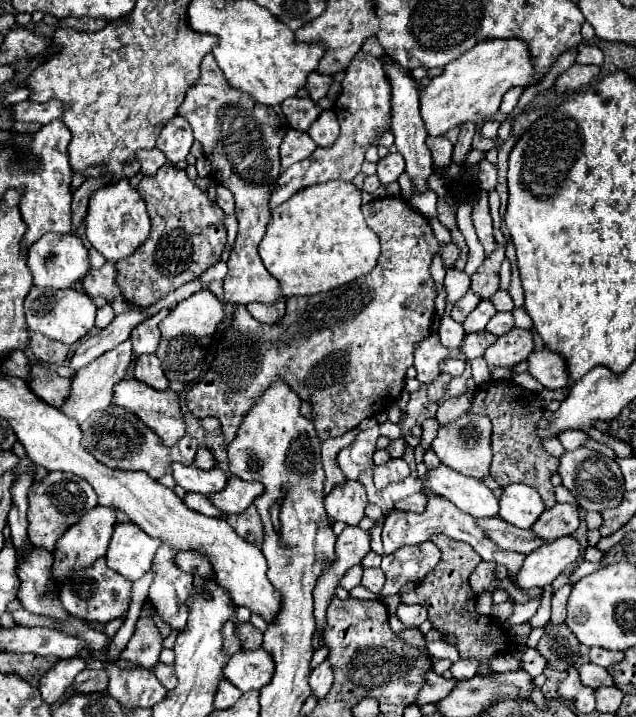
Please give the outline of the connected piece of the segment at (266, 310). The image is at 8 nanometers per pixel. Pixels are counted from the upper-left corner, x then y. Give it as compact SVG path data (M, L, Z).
M285 298L273 302L273 304L251 302L251 304L247 304L247 310L253 318L257 318L261 322L277 322L285 314Z

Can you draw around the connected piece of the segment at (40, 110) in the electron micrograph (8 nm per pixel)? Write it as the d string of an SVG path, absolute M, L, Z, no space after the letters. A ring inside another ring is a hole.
M25 100L25 102L11 106L13 122L33 122L33 124L41 124L41 126L59 118L61 112L63 112L63 108L61 108L61 102L57 102L57 100L49 100L45 104L35 104L31 100Z

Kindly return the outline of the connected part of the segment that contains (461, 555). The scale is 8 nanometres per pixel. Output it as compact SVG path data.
M433 534L431 542L441 550L441 560L433 568L433 572L429 572L429 576L425 576L425 580L415 590L401 594L401 602L425 606L429 612L427 620L433 624L433 628L439 630L447 640L455 640L455 648L461 658L479 660L479 664L481 664L481 668L477 672L479 676L489 676L491 674L491 670L489 670L491 658L501 652L511 652L515 646L509 640L509 634L503 626L495 624L491 616L481 616L475 610L477 594L471 590L469 576L481 562L481 556L477 556L477 552L473 552L473 548L469 544L457 542L443 534Z

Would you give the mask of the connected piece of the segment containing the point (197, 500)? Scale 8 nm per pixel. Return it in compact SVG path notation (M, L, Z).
M187 492L185 498L183 498L183 502L185 502L187 508L191 508L191 510L195 510L195 512L201 512L201 514L205 514L205 516L213 516L213 518L223 518L223 516L227 516L225 512L213 508L213 504L209 504L209 500L207 500L203 494Z

